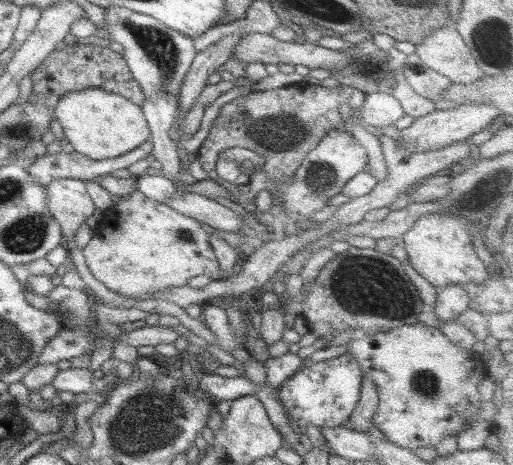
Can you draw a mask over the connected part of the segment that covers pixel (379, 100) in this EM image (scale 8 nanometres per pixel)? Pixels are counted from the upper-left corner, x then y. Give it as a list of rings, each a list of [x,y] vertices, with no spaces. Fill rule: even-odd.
[[[386,92],[366,94],[361,108],[360,123],[379,130],[394,125],[404,115],[398,101]]]

